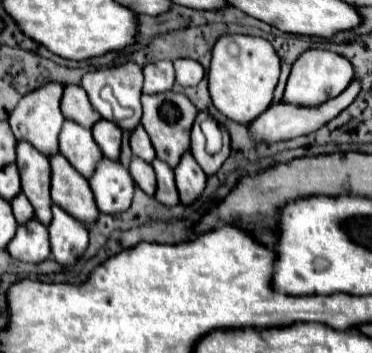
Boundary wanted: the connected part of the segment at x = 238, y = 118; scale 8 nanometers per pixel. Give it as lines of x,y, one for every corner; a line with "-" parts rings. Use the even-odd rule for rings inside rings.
226,34
212,50
212,66
208,72
208,86
214,106
230,120
238,124
250,124
264,110
270,108
274,88
280,76
280,58
272,44
264,38

